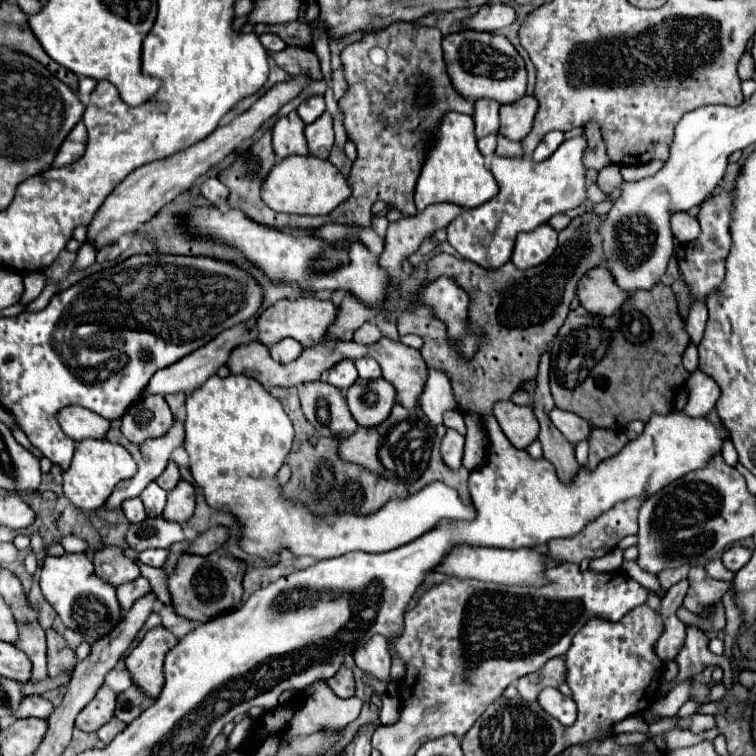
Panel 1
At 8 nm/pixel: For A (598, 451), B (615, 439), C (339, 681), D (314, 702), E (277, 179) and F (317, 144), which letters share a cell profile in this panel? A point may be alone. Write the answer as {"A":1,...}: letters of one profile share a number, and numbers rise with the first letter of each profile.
{"A":1,"B":1,"C":2,"D":3,"E":4,"F":5}

